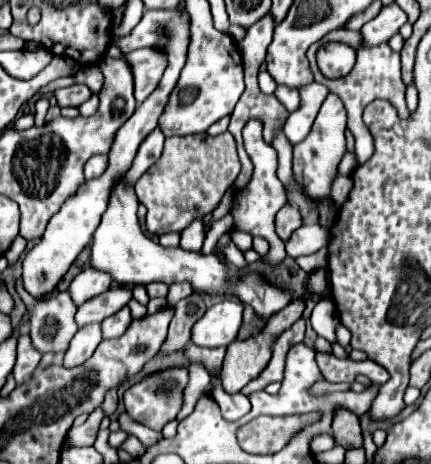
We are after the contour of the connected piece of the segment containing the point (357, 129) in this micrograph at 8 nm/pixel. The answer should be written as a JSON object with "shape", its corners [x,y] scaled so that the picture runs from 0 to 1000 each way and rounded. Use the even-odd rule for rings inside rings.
{"shape":[[[798,60],[798,65],[775,65],[770,73],[756,73],[742,91],[724,95],[719,108],[715,108],[715,129],[719,129],[722,153],[729,155],[729,172],[742,177],[742,181],[752,181],[752,185],[761,185],[766,198],[775,198],[780,207],[789,207],[789,216],[798,220],[803,241],[807,241],[807,280],[826,297],[826,341],[831,341],[831,353],[854,349],[854,341],[863,341],[863,332],[868,332],[868,300],[858,293],[854,274],[840,267],[840,237],[845,237],[845,228],[858,224],[872,211],[896,211],[896,216],[905,216],[919,228],[919,237],[923,237],[928,250],[951,254],[951,241],[942,233],[942,181],[933,177],[933,164],[928,164],[928,116],[910,112],[900,95],[868,99],[868,103],[845,103],[840,91],[835,91],[835,73]],[[756,91],[803,91],[803,95],[812,95],[812,99],[826,103],[831,125],[826,125],[826,138],[821,138],[821,147],[817,147],[812,159],[803,159],[794,168],[780,168],[780,172],[749,164],[735,142],[733,114],[738,112],[738,103],[747,95],[756,95]]]}

